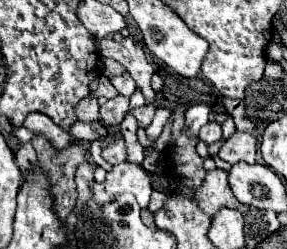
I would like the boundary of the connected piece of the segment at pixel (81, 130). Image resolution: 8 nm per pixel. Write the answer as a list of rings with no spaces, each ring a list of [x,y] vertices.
[[[75,121],[75,123],[69,127],[68,133],[73,138],[88,140],[91,142],[99,139],[99,135],[95,133],[95,129],[91,127],[91,124],[83,123],[83,121]]]

